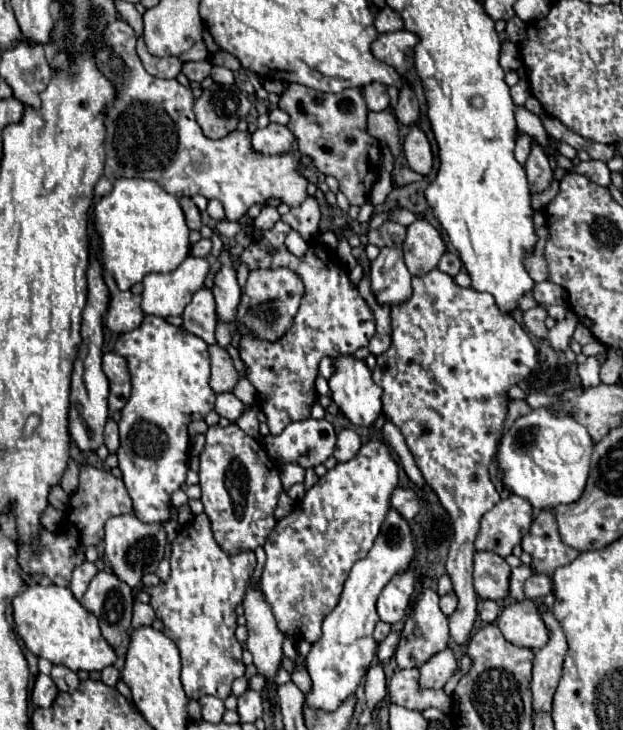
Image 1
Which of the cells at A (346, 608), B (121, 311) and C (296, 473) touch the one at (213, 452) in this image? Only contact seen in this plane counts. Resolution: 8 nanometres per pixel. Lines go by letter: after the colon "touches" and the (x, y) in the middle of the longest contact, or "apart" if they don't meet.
A: apart
B: apart
C: touches (280, 479)

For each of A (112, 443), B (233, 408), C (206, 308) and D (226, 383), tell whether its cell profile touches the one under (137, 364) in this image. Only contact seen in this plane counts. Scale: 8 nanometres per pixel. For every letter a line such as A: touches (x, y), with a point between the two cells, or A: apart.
A: touches (119, 437)
B: touches (214, 402)
C: touches (194, 335)
D: touches (209, 372)

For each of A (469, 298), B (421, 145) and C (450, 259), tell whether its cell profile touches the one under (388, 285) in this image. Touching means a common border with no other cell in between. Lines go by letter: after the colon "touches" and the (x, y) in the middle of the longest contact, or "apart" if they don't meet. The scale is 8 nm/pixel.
A: touches (408, 298)
B: apart
C: apart

